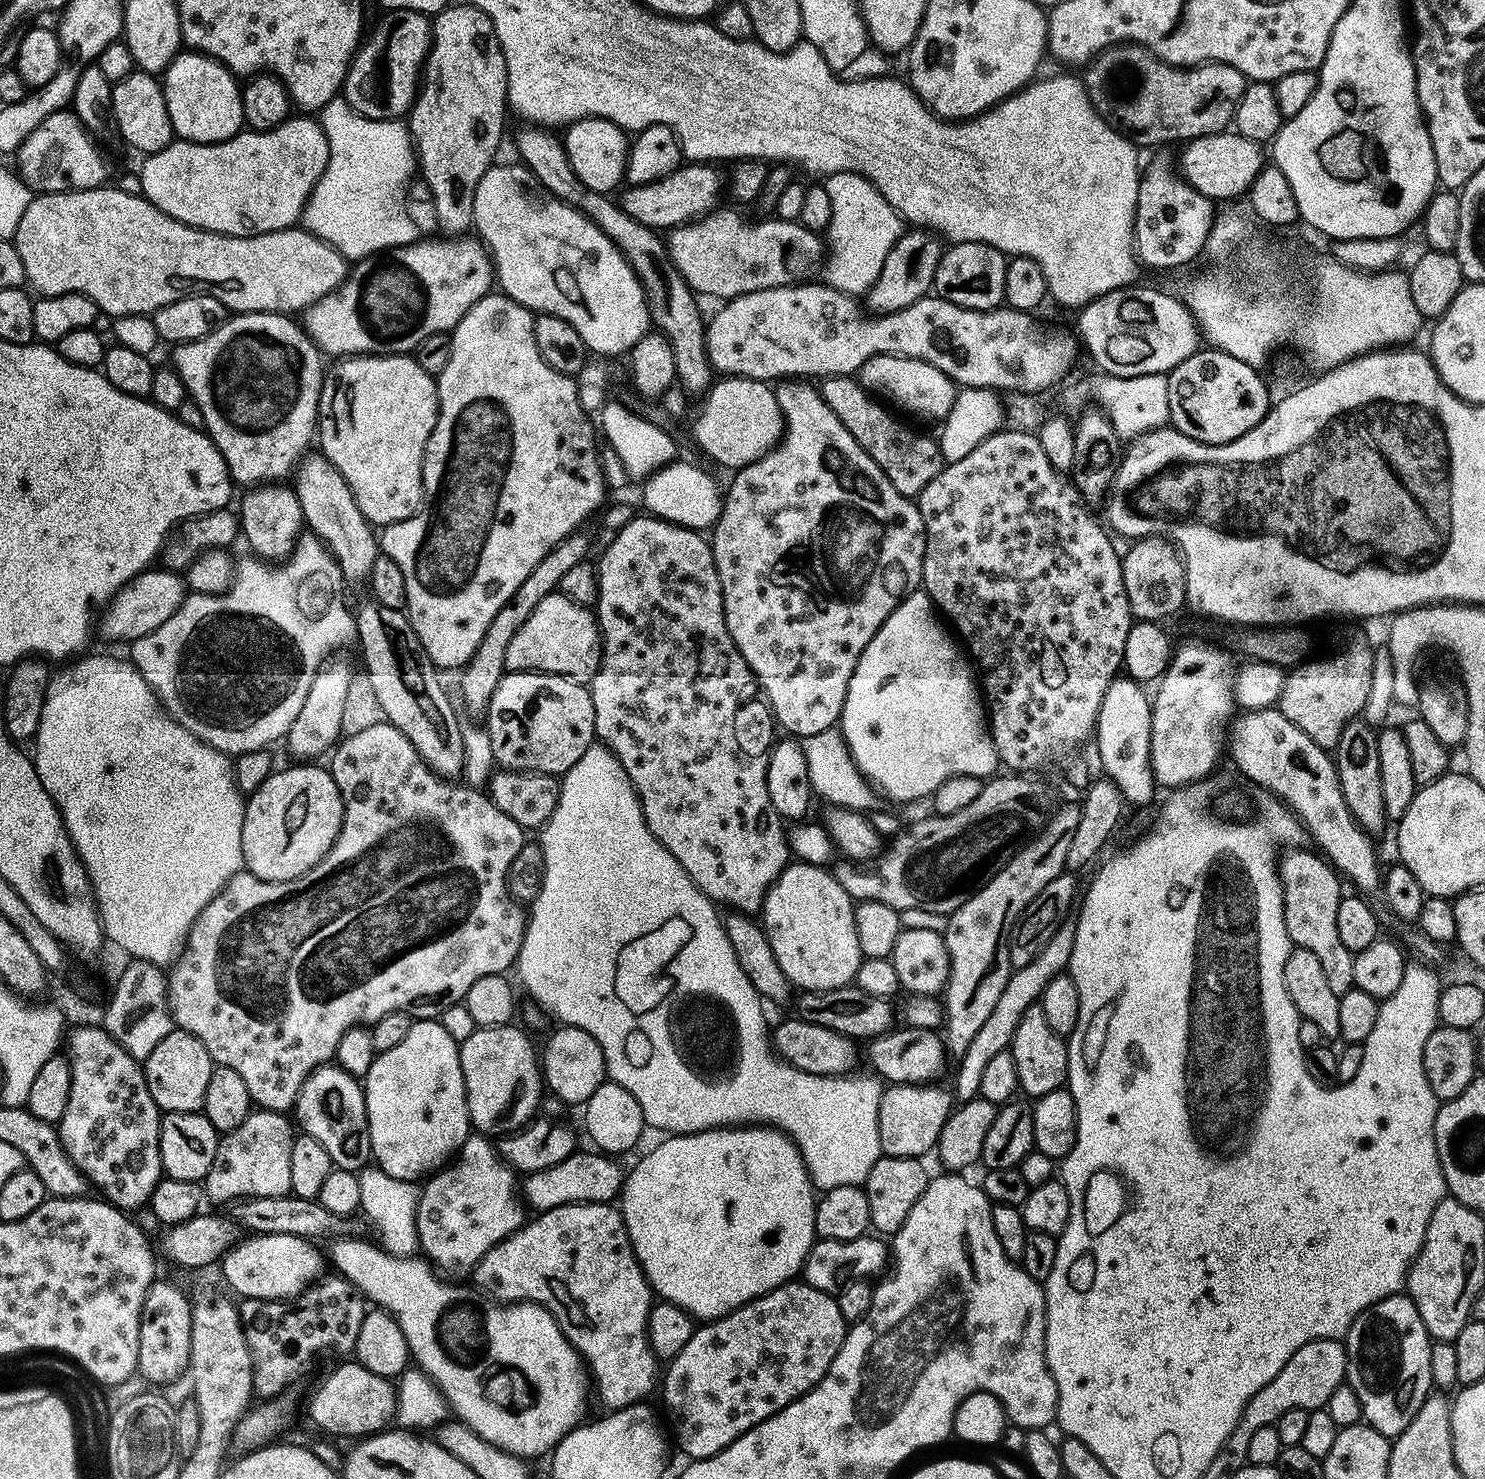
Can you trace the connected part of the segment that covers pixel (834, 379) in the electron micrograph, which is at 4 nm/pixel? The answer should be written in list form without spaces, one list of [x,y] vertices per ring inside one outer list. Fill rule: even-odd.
[[[830,376],[818,384],[820,397],[838,414],[838,422],[854,434],[858,446],[878,462],[878,466],[890,478],[894,490],[909,498],[919,497],[921,490],[938,475],[946,461],[940,454],[939,443],[920,432],[915,432],[908,424],[903,424],[895,411],[887,412],[885,405],[868,389],[860,385],[852,376]]]

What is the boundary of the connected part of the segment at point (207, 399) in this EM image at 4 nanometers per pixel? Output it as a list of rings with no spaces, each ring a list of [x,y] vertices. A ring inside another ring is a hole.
[[[242,312],[232,314],[225,319],[219,327],[215,328],[210,335],[198,338],[194,342],[186,342],[185,344],[175,345],[171,349],[172,360],[171,367],[182,378],[182,382],[186,386],[189,397],[198,406],[198,410],[202,410],[202,418],[204,419],[204,428],[209,438],[215,443],[215,446],[223,460],[226,462],[228,471],[232,474],[232,479],[237,485],[243,486],[259,486],[267,485],[269,482],[283,481],[283,476],[291,477],[297,464],[300,463],[301,456],[309,451],[310,445],[313,443],[314,433],[318,428],[318,417],[320,415],[320,392],[324,388],[324,378],[326,375],[326,364],[322,359],[322,353],[316,347],[311,336],[304,331],[299,323],[296,324],[291,315],[281,314],[279,312]]]

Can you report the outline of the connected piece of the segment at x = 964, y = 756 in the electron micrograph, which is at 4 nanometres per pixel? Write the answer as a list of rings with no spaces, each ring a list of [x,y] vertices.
[[[909,592],[862,650],[846,690],[839,731],[864,779],[892,800],[925,799],[950,778],[988,778],[998,768],[973,665],[947,631],[928,593]]]

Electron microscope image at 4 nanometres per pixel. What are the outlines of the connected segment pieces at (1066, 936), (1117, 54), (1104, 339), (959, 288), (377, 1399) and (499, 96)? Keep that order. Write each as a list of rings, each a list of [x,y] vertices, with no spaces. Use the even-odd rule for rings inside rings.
[[[1065,922],[1056,936],[1051,940],[1040,953],[1030,961],[1024,968],[1017,968],[1006,982],[1006,990],[1002,990],[1002,998],[990,1010],[990,1018],[982,1025],[982,1030],[970,1038],[970,1046],[959,1057],[960,1065],[956,1068],[956,1088],[954,1096],[957,1101],[977,1099],[982,1086],[982,1073],[984,1068],[997,1054],[1009,1051],[1014,1038],[1014,1030],[1018,1030],[1018,1022],[1022,1022],[1022,1014],[1030,1010],[1032,1004],[1039,1001],[1040,995],[1050,986],[1055,976],[1063,976],[1067,973],[1070,954],[1074,954],[1074,934],[1076,933],[1075,923]]]
[[[1129,43],[1113,44],[1105,52],[1099,52],[1087,65],[1086,71],[1088,73],[1082,76],[1084,89],[1100,115],[1141,149],[1152,148],[1155,144],[1172,144],[1175,140],[1197,140],[1225,131],[1235,121],[1236,108],[1250,83],[1247,76],[1229,64],[1198,64],[1191,68],[1180,68],[1176,64],[1166,63],[1140,44]]]
[[[1140,287],[1110,290],[1079,309],[1075,331],[1086,352],[1092,355],[1093,362],[1101,368],[1101,373],[1109,376],[1158,376],[1172,372],[1174,366],[1182,362],[1180,316],[1189,316],[1192,312],[1179,295],[1171,296],[1160,288]]]
[[[962,242],[943,249],[936,282],[935,295],[970,310],[991,310],[1004,304],[1006,294],[1006,266],[1009,257],[994,246],[982,242]]]
[[[348,1358],[317,1386],[308,1412],[324,1432],[333,1432],[336,1436],[356,1436],[352,1438],[371,1436],[385,1431],[397,1419],[397,1389],[389,1377],[370,1374],[366,1366]]]
[[[470,2],[449,3],[430,21],[432,45],[424,61],[422,83],[406,116],[406,123],[415,148],[419,175],[424,175],[424,184],[432,195],[436,220],[444,231],[441,233],[464,234],[467,228],[469,231],[473,227],[472,211],[478,182],[482,182],[482,174],[493,167],[500,139],[504,136],[504,112],[508,108],[508,67],[494,30],[494,22]]]

